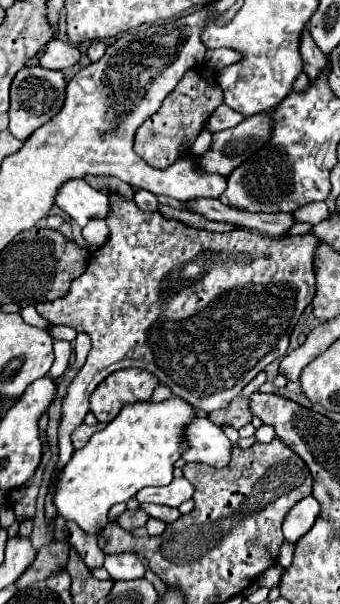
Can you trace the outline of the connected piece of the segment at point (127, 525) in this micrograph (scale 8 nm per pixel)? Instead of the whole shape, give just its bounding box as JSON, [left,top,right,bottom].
[118,510,148,530]

